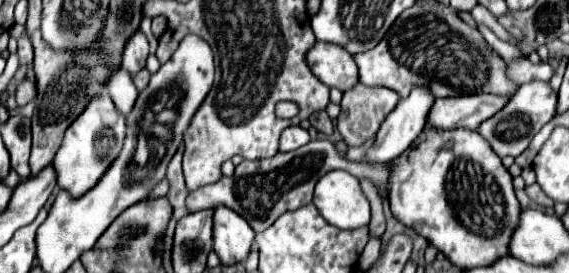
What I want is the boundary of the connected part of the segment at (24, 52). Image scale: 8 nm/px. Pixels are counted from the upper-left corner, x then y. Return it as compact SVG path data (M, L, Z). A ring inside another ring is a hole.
M23 34L19 38L19 50L17 50L17 54L19 54L19 64L31 64L31 60L33 60L33 48L31 48L31 42L29 42L27 34Z

